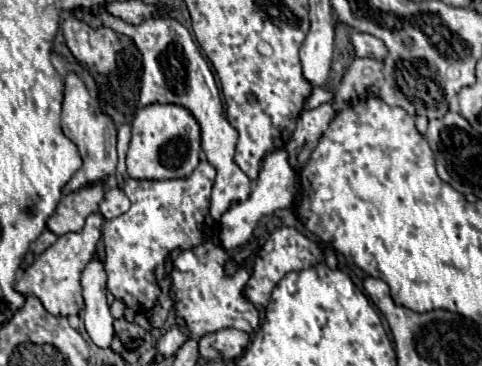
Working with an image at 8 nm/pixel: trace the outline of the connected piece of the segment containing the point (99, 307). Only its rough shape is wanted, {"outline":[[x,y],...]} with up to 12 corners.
{"outline":[[98,254],[82,272],[86,332],[110,348],[114,318]]}

